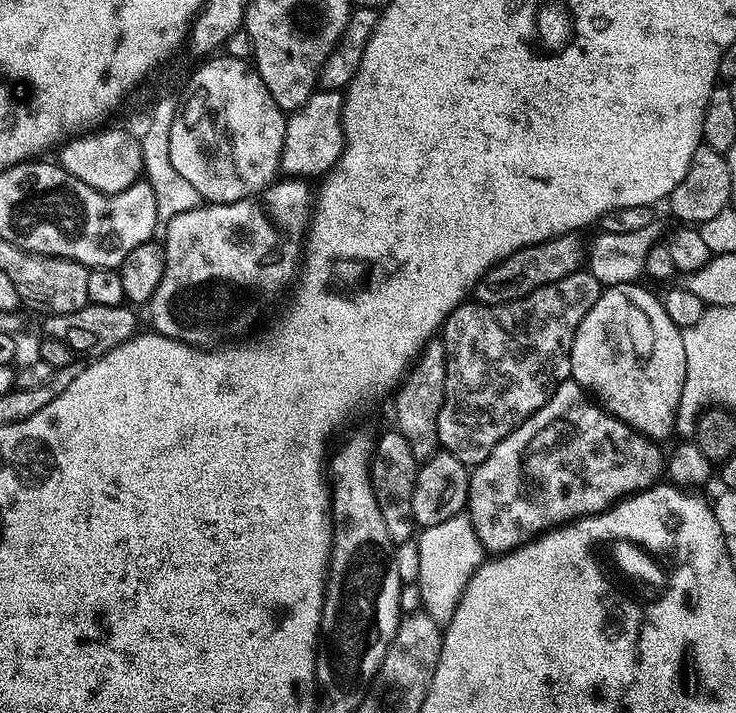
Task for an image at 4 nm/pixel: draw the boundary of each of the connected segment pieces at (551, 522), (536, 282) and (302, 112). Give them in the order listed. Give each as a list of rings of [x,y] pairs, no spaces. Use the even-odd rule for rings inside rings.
[[[569,378],[554,390],[554,394],[531,416],[512,431],[483,462],[471,469],[468,477],[466,514],[471,517],[485,553],[511,552],[541,532],[547,532],[582,516],[605,512],[616,501],[643,488],[651,488],[661,479],[666,468],[666,456],[657,441],[637,432],[626,422],[601,408],[595,399],[575,380]]]
[[[571,235],[553,236],[537,244],[526,246],[506,259],[499,260],[494,267],[486,270],[476,283],[474,300],[478,304],[508,304],[512,300],[521,300],[526,294],[574,274],[582,264],[582,248],[575,244]]]
[[[313,92],[299,111],[287,117],[287,122],[286,138],[282,142],[280,172],[292,178],[320,178],[331,172],[344,152],[344,92]]]

